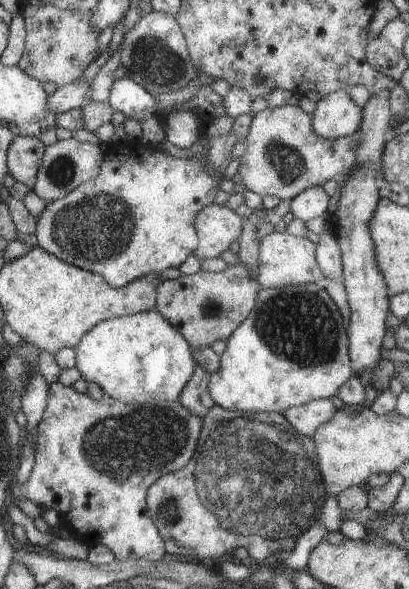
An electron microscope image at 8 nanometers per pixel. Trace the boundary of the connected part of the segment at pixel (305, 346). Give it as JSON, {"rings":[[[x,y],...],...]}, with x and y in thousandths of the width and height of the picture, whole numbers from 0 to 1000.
{"rings":[[[775,480],[694,486],[687,489],[638,489],[628,501],[628,514],[611,528],[609,538],[570,562],[570,569],[555,576],[555,593],[538,603],[531,628],[516,633],[511,669],[521,674],[528,688],[553,696],[592,696],[594,699],[680,699],[704,696],[707,691],[731,689],[768,679],[817,676],[824,664],[844,654],[866,635],[861,606],[853,603],[853,567],[846,555],[846,542],[831,535],[831,523],[812,503]]]}

